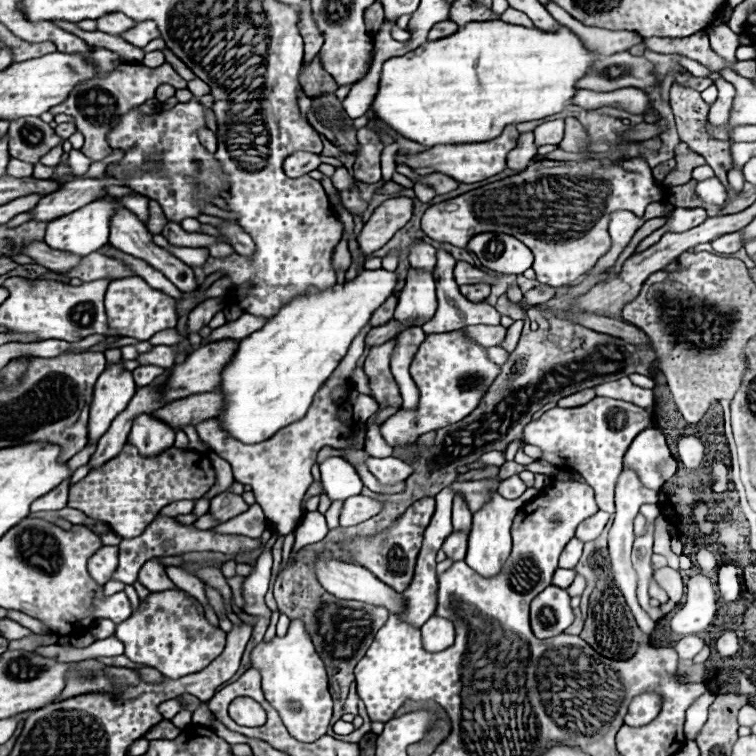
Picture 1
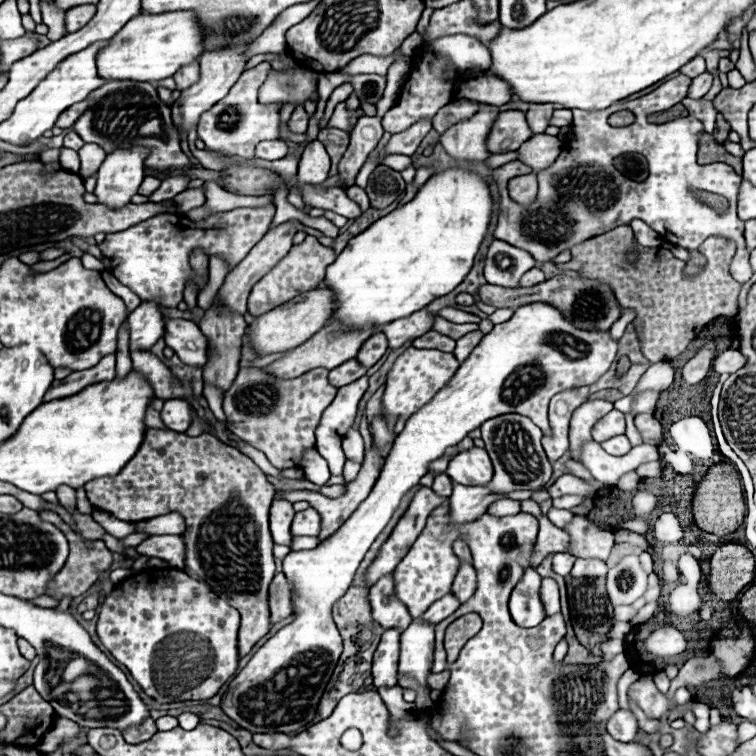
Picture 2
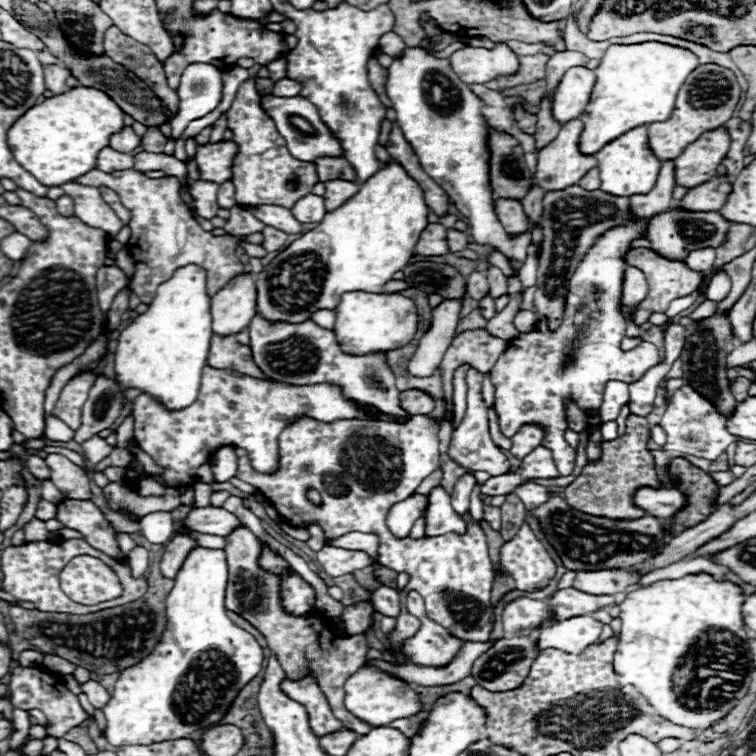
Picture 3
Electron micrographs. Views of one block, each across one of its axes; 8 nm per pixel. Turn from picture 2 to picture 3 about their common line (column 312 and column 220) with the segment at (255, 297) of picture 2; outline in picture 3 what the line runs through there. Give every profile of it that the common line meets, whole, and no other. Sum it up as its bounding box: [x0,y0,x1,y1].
[78,169,244,304]

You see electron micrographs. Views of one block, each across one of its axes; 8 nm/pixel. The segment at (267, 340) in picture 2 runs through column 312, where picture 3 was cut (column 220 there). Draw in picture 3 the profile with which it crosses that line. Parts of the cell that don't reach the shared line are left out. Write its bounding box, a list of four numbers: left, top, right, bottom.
[212,274,256,336]

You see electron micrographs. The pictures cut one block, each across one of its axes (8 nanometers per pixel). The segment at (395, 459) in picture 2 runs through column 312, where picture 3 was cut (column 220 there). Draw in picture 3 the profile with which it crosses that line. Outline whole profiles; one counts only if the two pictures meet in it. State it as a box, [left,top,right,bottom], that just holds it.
[102,546,262,746]

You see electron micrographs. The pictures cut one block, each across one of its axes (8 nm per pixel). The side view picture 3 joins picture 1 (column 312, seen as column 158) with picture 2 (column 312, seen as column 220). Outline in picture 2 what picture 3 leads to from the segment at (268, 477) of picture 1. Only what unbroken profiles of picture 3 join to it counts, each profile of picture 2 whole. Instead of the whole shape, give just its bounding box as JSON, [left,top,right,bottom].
[224,368,338,470]

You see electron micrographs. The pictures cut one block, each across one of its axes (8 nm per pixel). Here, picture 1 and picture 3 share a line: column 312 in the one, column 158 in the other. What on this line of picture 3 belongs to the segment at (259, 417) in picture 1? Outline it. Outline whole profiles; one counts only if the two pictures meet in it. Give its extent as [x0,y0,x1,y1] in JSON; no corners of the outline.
[114,264,212,408]

